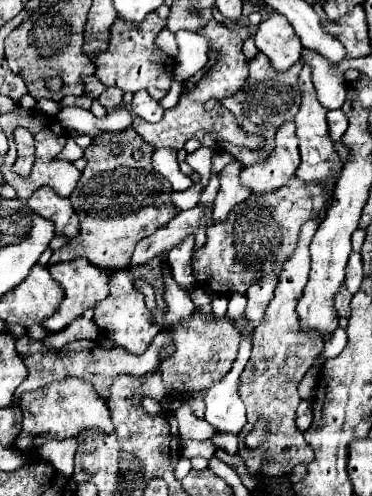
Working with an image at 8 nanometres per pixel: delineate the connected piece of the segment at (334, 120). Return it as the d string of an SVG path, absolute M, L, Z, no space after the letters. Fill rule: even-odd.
M333 109L327 113L327 123L329 123L329 135L331 139L337 143L341 141L341 137L345 135L347 127L349 127L349 121L347 121L347 115L343 113L343 109Z

